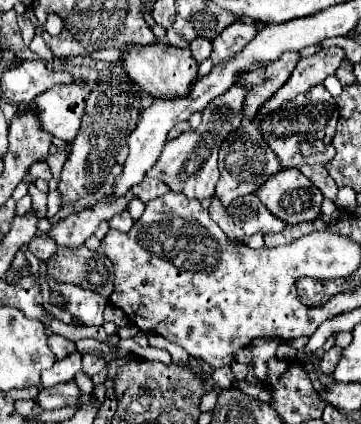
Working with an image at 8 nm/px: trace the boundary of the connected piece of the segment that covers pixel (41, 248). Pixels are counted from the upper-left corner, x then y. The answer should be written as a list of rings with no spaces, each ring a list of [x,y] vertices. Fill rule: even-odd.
[[[36,234],[30,242],[28,242],[28,250],[36,256],[36,258],[40,258],[40,260],[50,260],[50,256],[54,256],[54,252],[56,252],[56,242],[52,240],[52,238],[48,238],[48,236],[42,236],[42,234]]]

